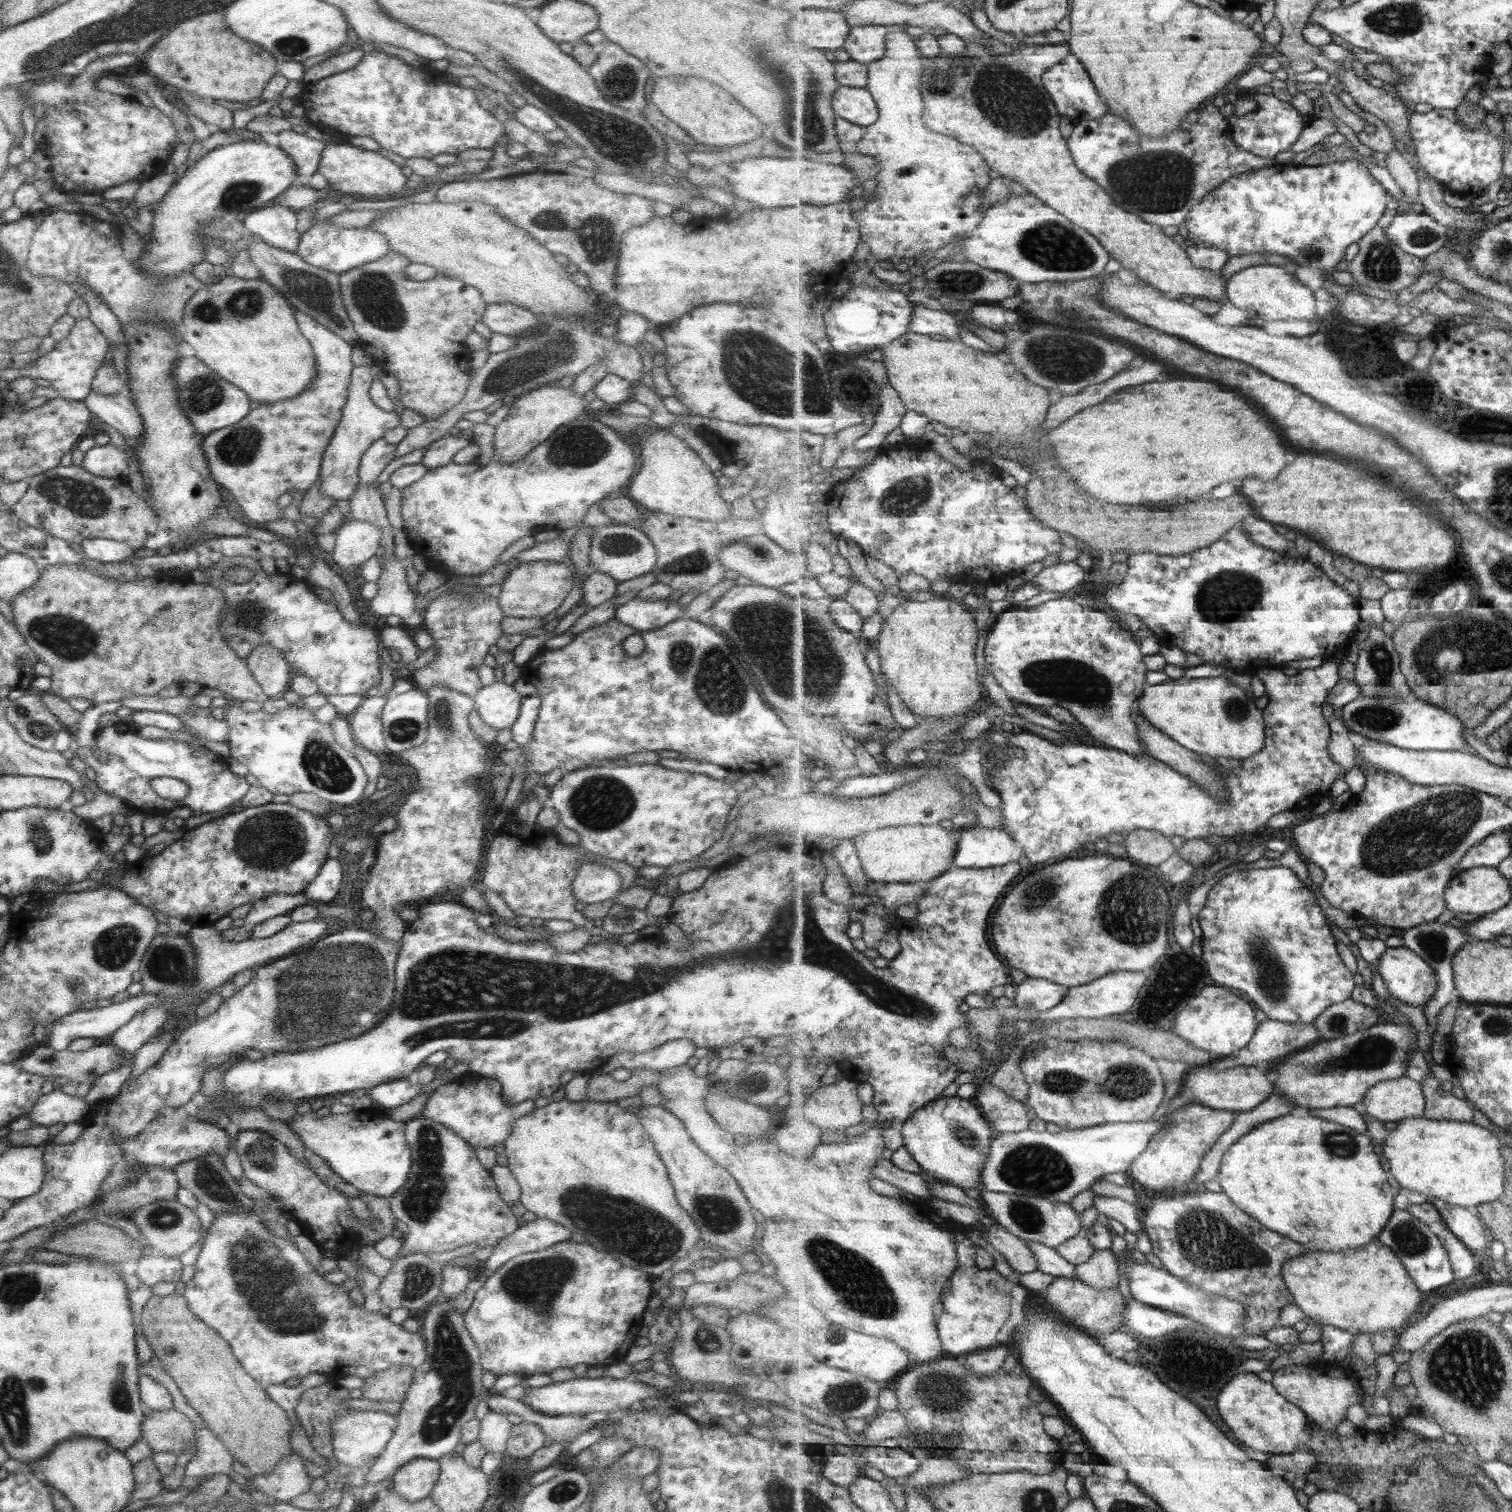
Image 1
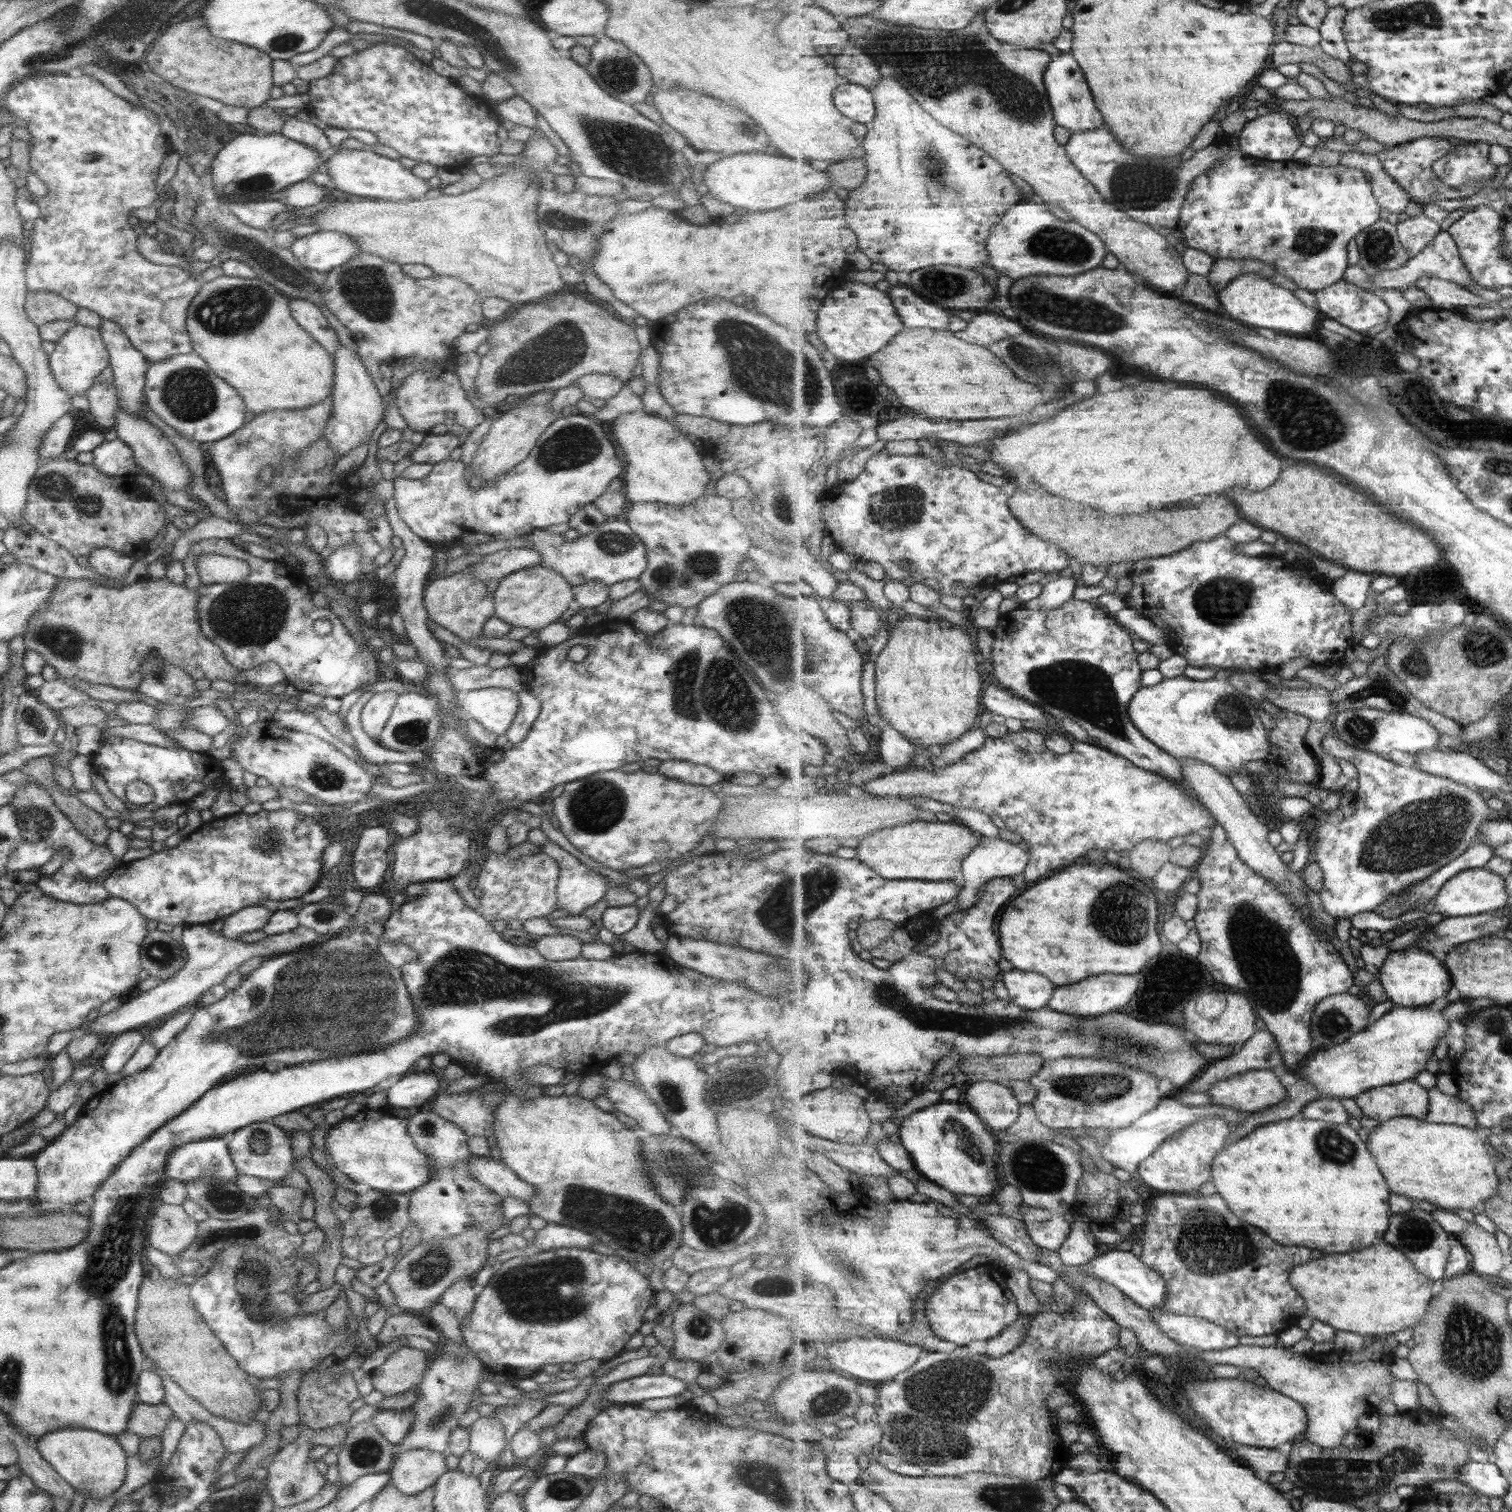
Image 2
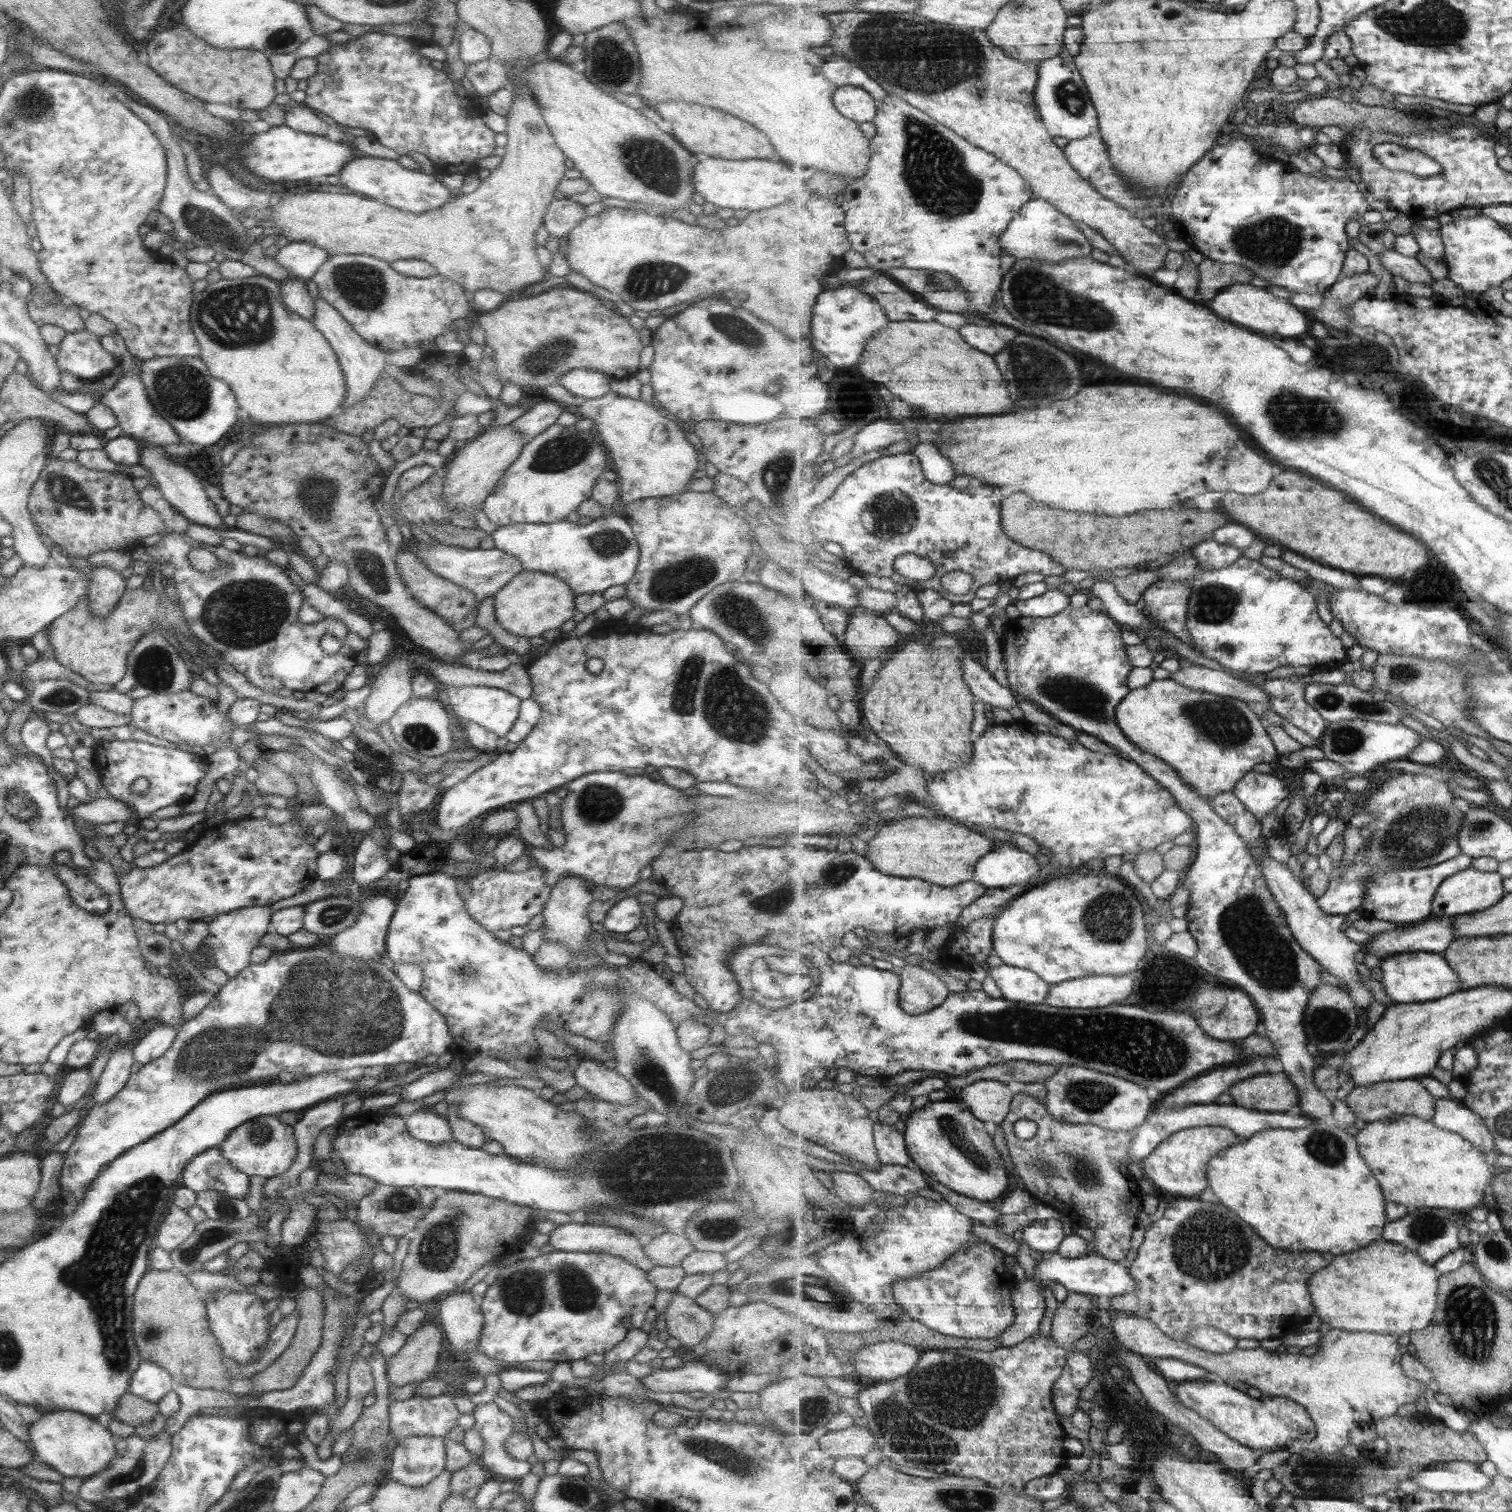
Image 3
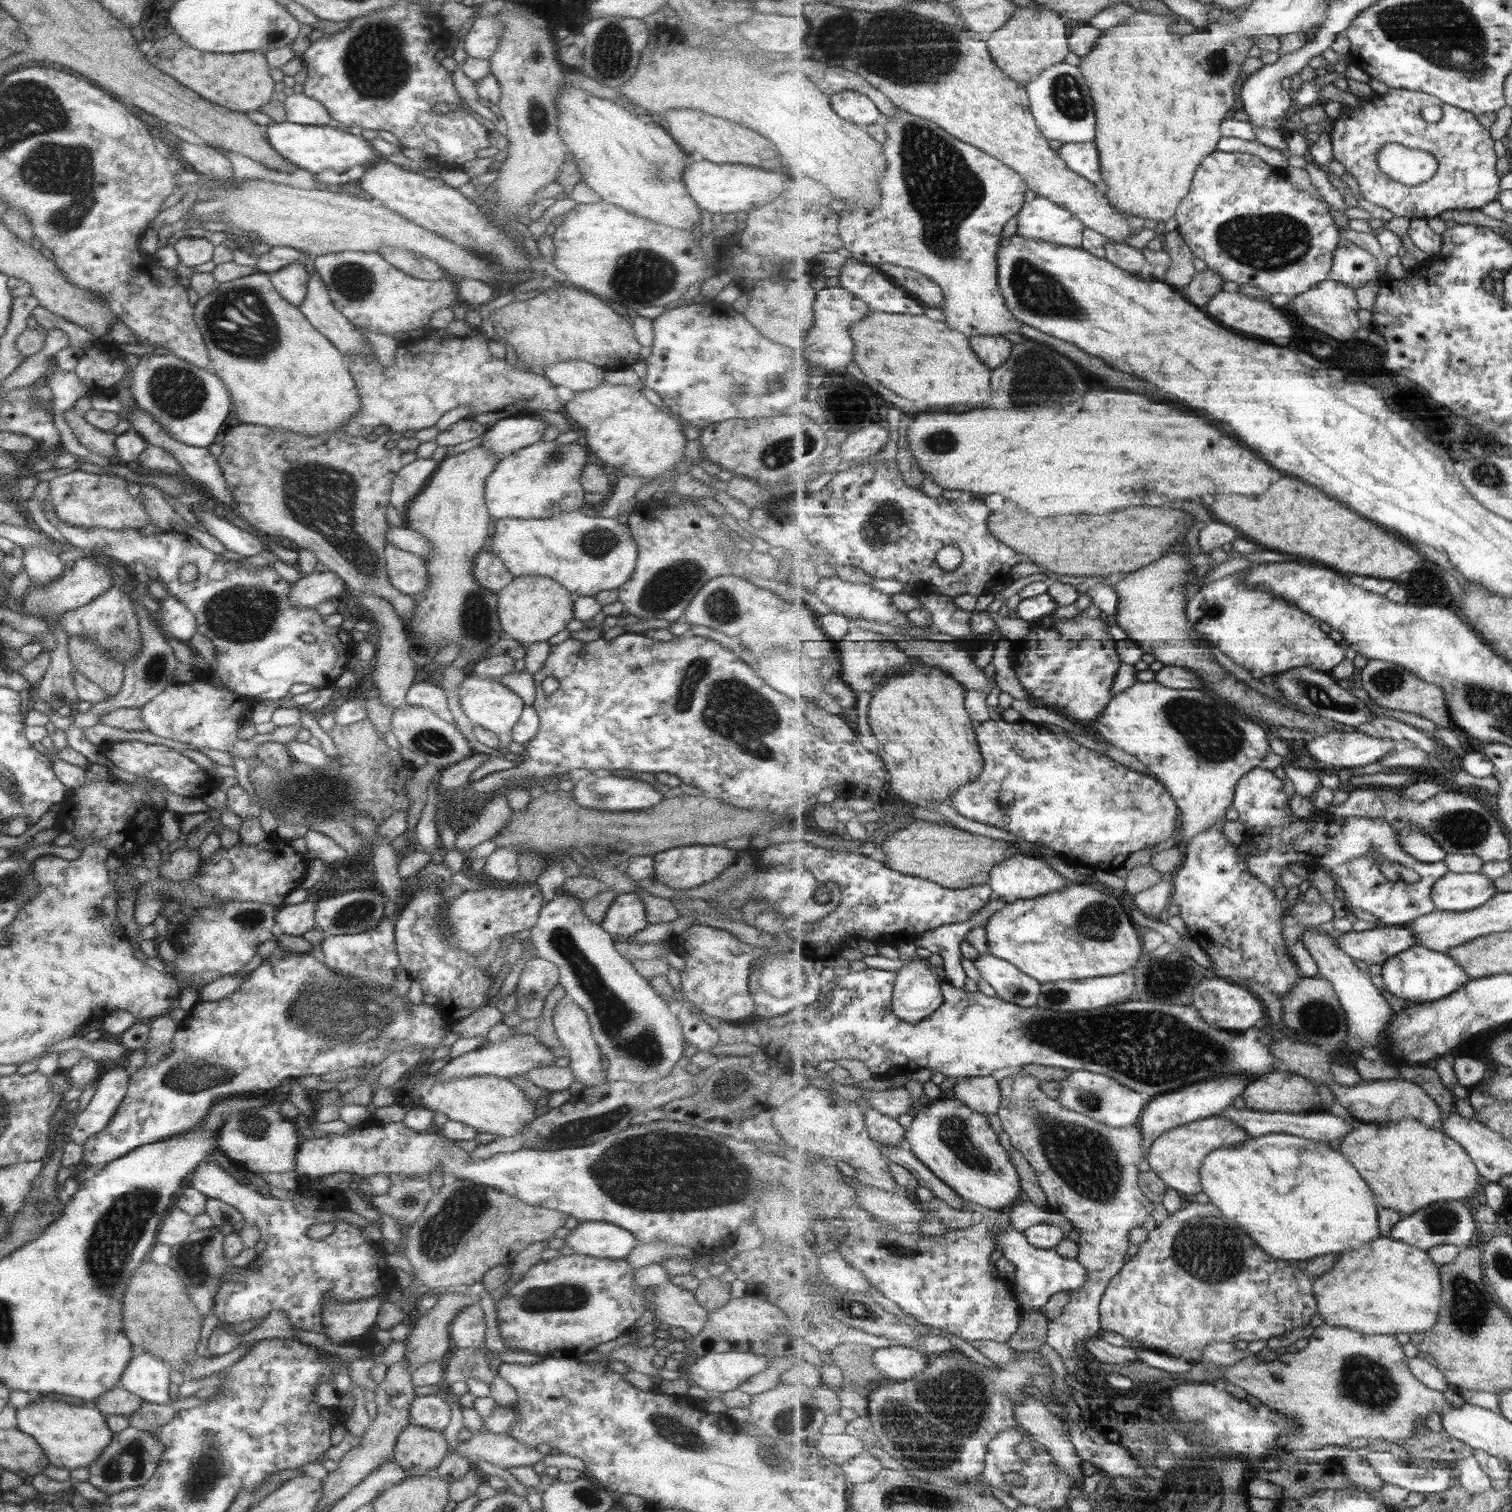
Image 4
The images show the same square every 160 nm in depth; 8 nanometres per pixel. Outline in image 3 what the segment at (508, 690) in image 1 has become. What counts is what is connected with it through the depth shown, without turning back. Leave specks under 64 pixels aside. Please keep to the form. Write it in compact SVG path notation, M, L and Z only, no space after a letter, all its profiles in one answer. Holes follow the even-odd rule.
M443 686L440 695L452 719L461 723L472 722L498 736L500 741L509 732L518 715L520 698L488 686Z

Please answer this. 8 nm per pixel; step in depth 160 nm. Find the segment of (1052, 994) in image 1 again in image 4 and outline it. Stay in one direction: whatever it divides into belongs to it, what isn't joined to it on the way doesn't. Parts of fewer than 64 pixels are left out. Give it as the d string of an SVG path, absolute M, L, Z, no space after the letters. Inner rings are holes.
M981 954L973 963L981 978L996 988L997 997L1027 1008L1038 1004L1042 983L1015 968L1011 962L993 954Z

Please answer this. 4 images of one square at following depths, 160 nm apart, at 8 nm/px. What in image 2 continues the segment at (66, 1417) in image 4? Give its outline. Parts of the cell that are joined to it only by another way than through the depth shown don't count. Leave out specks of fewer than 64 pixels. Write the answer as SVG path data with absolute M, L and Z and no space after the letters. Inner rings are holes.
M63 1427L39 1436L35 1450L75 1491L87 1499L102 1499L117 1488L125 1476L126 1454L112 1436L93 1429Z

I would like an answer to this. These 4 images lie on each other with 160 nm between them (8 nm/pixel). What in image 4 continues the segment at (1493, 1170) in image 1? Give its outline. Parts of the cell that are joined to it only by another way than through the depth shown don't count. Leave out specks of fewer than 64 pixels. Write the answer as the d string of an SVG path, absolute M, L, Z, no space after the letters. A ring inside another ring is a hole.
M1414 1119L1389 1123L1358 1123L1340 1142L1341 1150L1359 1174L1371 1184L1379 1206L1403 1214L1415 1214L1441 1200L1473 1201L1477 1188L1484 1183L1469 1153L1445 1132L1429 1128Z

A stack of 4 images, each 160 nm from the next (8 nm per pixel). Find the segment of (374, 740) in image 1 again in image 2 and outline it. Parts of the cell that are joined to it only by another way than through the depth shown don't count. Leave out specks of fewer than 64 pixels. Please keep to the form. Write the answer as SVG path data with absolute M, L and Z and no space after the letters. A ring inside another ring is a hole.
M385 690L367 699L360 711L360 727L367 736L377 740L399 695L396 691Z

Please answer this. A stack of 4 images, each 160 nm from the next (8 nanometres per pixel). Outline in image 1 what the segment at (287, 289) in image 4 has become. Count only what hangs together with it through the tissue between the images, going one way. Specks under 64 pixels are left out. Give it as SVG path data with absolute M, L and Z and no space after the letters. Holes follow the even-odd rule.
M294 311L294 317L298 331L307 340L311 354L315 358L315 377L311 385L293 399L259 404L257 408L249 410L247 415L236 424L210 432L200 442L202 455L207 458L206 464L211 472L211 479L219 488L227 490L227 494L233 496L233 502L241 510L243 518L261 524L281 519L283 509L275 504L279 496L289 490L305 492L318 480L324 448L340 420L343 404L347 402L349 374L353 368L350 362L353 345L343 342L334 332L316 323L305 313Z

